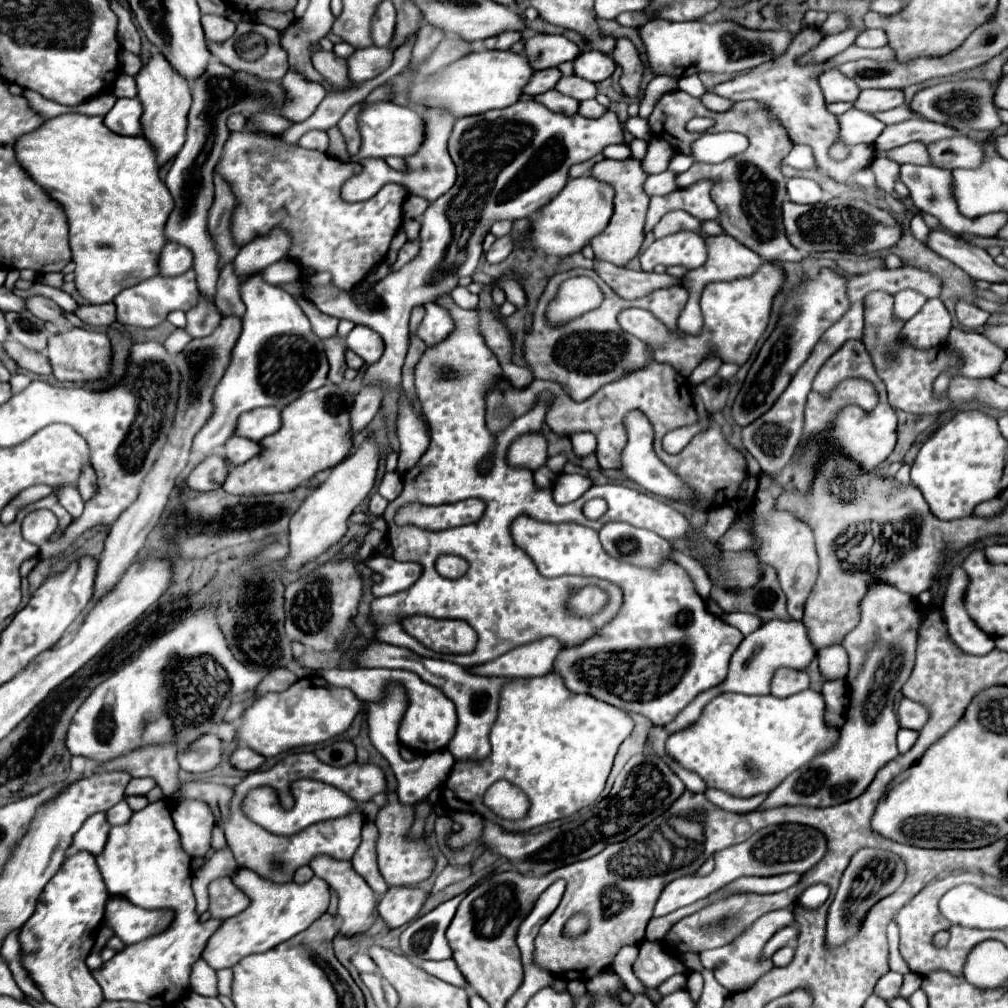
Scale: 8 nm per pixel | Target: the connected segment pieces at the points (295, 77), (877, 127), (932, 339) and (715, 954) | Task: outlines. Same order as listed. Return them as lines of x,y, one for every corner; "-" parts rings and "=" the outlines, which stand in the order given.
289,70
283,76
283,88
287,88
287,92
291,92
291,96
295,96
295,100
291,100
291,108
283,108
283,112
281,112
285,118
289,118
293,122
307,120
327,94
321,84
307,80
297,70
=
855,108
847,110
839,116
839,136
833,144
833,158
845,160
851,146
855,144
873,144
883,128
885,124
867,112
859,112
=
931,298
909,322
905,322
903,338
917,348
931,348
945,342
951,328
951,314
939,298
=
775,910
775,912
769,912
769,914
763,914
761,918
757,918
745,932
741,932
731,944
727,946
721,946
721,948
715,948
715,950
707,950
707,952
701,952
701,964
707,966
713,974
715,974
715,980
727,988
729,992
741,992
745,988
749,988
751,984
755,984
755,980
765,974
773,964
771,960
761,960
761,948
765,946
765,942
777,932
781,930
783,926
787,924
793,924
793,912
791,910

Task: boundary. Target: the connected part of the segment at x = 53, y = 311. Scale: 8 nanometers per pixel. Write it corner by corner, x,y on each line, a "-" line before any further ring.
35,296
35,298
27,298
27,308
41,320
45,322
55,322
63,328
69,328
69,322
63,314
63,308
57,306
53,300
49,298
41,298
41,296

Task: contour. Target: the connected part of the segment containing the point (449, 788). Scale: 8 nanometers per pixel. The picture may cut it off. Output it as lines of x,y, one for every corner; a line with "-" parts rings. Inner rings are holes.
555,670
541,678
509,678
499,694
499,714
497,720
493,722
489,741
491,744
491,754
483,762
455,762
451,776
447,778
447,784
441,788
441,798
445,800
443,804
449,808
457,810
471,810
477,812
485,818
491,818
493,822
499,822
509,832
521,832
515,828
537,828
541,824
549,824
553,820
571,816
579,812
585,806
591,806
599,794
605,788
605,780
611,772
613,758
617,754
617,748
621,742
631,734
635,722
633,718
611,704
599,702
591,694
573,694
565,688
563,678
-
497,780
507,780
513,786
525,790
529,798
529,810
527,816
521,820
505,820
493,814
485,804
483,804
483,790
487,790
493,782

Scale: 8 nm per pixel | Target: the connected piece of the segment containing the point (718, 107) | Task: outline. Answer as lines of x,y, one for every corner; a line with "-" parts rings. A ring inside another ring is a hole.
713,92
703,94
701,102
703,102
703,106
705,106
705,108
715,110
715,112
723,112
723,110
727,110
727,108
731,106
731,100
723,100
721,96
717,96
717,94
713,94

